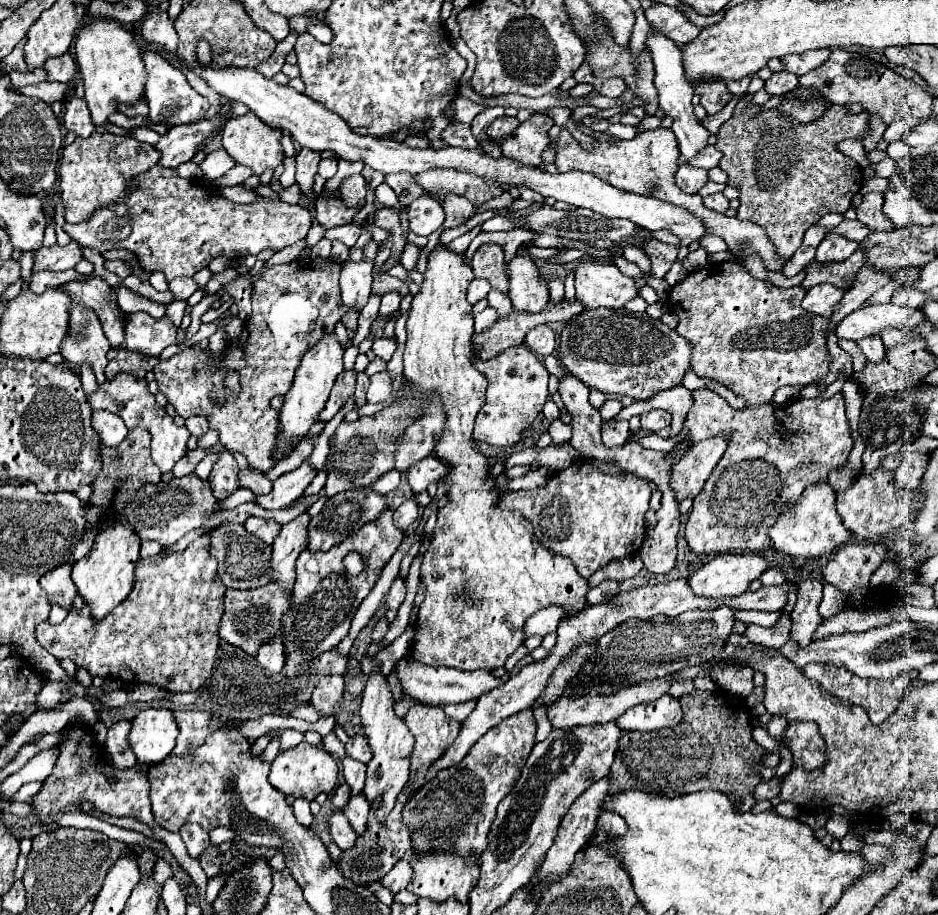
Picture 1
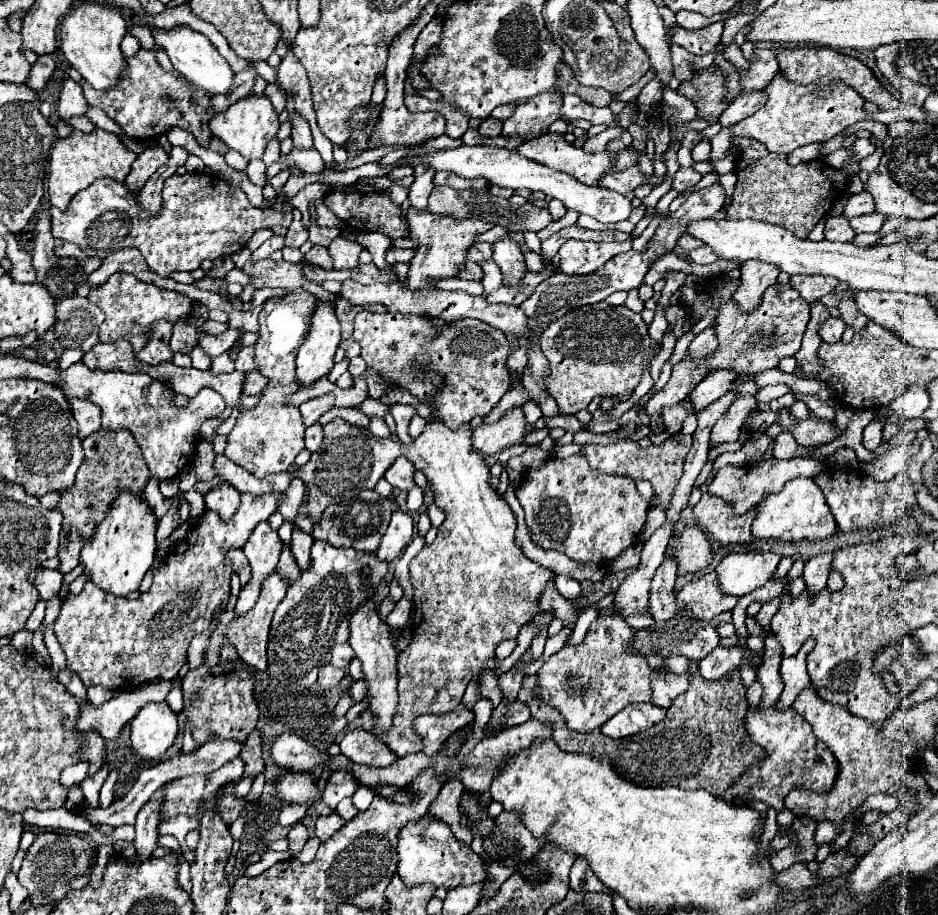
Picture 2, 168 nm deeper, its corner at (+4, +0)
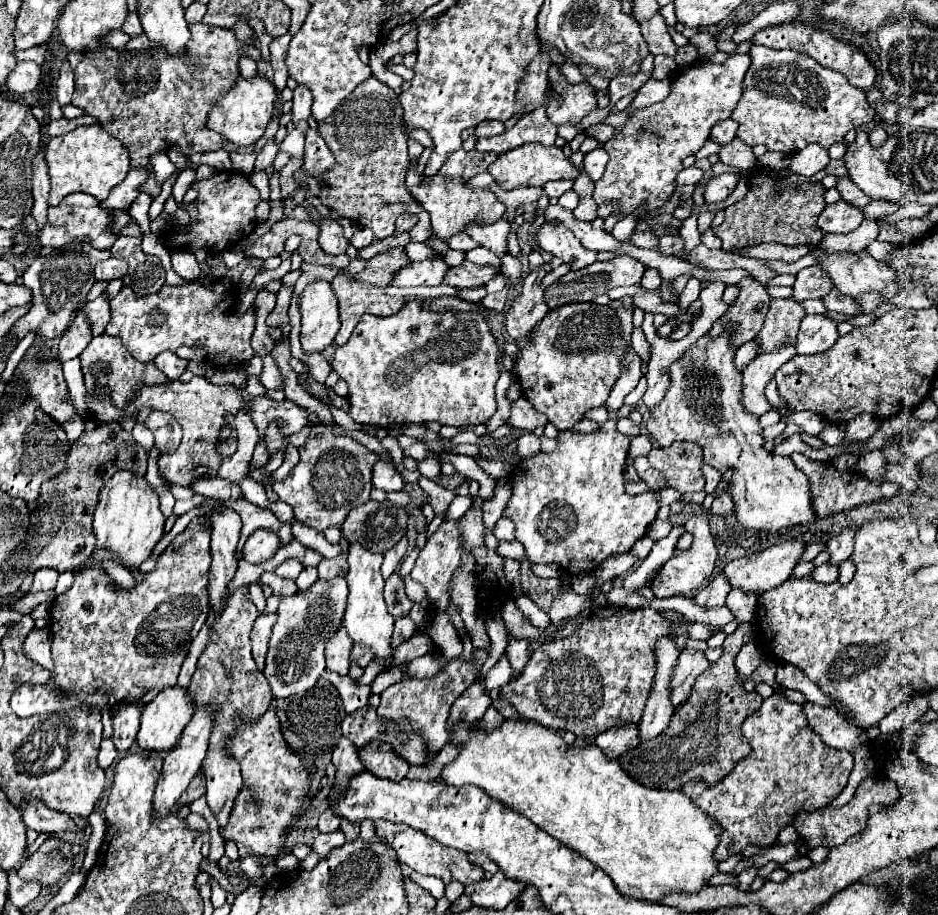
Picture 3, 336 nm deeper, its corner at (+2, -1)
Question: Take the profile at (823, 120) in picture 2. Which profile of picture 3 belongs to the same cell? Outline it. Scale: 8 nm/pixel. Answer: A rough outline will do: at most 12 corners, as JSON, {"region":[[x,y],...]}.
{"region":[[751,46],[747,146],[829,148],[875,118],[807,54]]}

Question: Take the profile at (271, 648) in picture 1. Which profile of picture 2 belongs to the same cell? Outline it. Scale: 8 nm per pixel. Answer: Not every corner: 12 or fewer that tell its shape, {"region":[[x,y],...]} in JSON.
{"region":[[273,571],[251,611],[225,611],[205,663],[233,645],[249,667],[267,669],[267,637],[287,585]]}

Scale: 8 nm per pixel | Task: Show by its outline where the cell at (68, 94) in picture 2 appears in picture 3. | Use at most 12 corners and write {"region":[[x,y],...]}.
{"region":[[65,60],[57,78],[57,100],[71,104],[73,70]]}

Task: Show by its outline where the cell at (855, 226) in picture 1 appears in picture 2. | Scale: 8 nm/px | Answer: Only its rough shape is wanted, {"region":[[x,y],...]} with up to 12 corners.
{"region":[[881,213],[853,217],[855,233],[879,233],[885,217]]}

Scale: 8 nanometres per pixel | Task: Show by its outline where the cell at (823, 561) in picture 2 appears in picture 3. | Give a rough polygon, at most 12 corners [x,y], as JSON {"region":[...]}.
{"region":[[853,530],[829,540],[831,564],[839,566],[853,552]]}

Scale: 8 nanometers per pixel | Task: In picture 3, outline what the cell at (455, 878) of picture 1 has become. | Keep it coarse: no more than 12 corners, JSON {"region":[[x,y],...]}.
{"region":[[375,822],[399,862],[445,884],[483,880],[467,854],[425,832]]}

